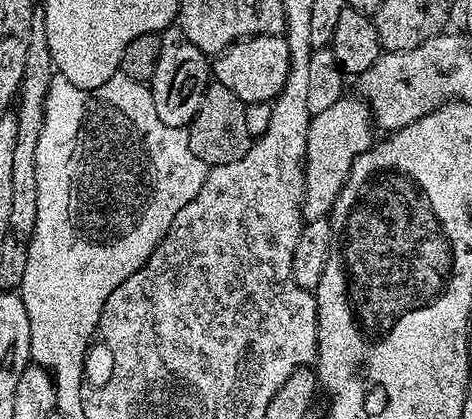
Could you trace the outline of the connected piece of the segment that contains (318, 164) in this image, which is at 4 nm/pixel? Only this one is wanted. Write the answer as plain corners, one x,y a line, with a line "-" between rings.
342,98
327,110
315,114
307,130
305,151
305,195
303,216
305,220
320,220
328,217
335,198
345,189
351,166
359,154
363,154
375,143
375,125
369,115
369,106
360,98

